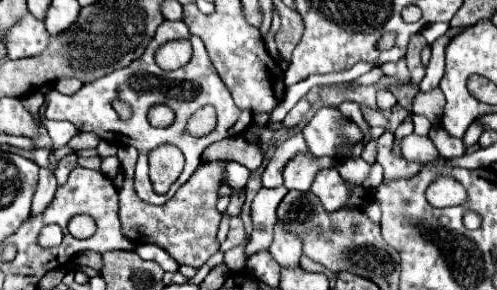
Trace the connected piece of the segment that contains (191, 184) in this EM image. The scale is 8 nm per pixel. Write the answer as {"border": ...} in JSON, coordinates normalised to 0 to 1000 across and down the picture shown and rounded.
{"border":[[[243,503],[239,538],[252,600],[252,621],[239,648],[239,752],[252,814],[260,814],[260,828],[268,828],[272,841],[316,841],[336,862],[360,910],[404,924],[416,890],[441,862],[437,786],[445,766],[445,738],[437,731],[433,703],[441,690],[441,641],[449,628],[457,559],[408,566],[332,710],[304,710],[280,690],[268,648],[268,593],[280,524],[272,510]]]}

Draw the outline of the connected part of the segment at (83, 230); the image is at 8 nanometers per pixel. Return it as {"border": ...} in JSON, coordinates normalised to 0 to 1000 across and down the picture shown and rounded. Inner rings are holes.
{"border":[[[151,745],[143,752],[139,766],[139,807],[159,821],[159,828],[171,828],[171,821],[183,821],[191,807],[191,766],[183,745]]]}

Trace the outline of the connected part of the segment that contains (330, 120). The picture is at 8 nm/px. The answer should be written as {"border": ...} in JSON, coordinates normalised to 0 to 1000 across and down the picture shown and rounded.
{"border":[[[650,366],[610,441],[610,469],[634,538],[662,538],[678,552],[682,517],[694,497],[710,503],[726,490],[734,455],[710,414],[694,407],[674,366]]]}

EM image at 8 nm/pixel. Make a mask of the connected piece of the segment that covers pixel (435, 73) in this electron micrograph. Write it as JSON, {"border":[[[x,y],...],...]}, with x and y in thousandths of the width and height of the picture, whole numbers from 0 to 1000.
{"border":[[[907,97],[891,131],[883,131],[879,145],[867,152],[871,166],[871,193],[867,193],[867,214],[859,228],[859,255],[855,269],[847,276],[847,310],[867,310],[867,303],[879,303],[887,269],[891,269],[891,248],[895,248],[895,166],[899,152],[920,124],[928,117],[936,97]]]}

